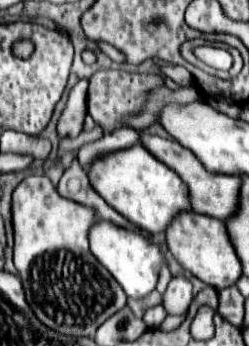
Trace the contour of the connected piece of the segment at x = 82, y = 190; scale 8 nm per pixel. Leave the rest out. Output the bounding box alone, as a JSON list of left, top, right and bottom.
[56,161,136,229]

